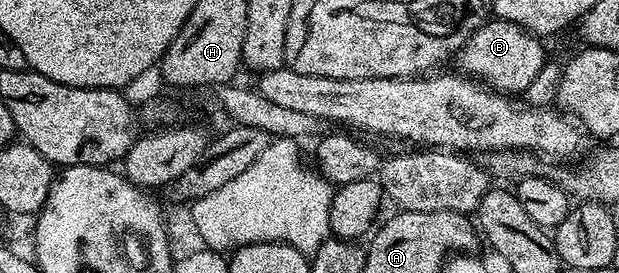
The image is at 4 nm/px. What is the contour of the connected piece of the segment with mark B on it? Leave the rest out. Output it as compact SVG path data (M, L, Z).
M489 18L479 26L479 30L475 30L471 34L471 38L467 38L467 42L455 57L455 63L461 67L458 69L464 75L476 78L496 91L506 94L521 94L524 93L527 86L531 86L531 82L535 82L539 70L543 70L543 66L547 62L545 48L541 44L544 43L538 37L526 28L520 28L515 22Z

